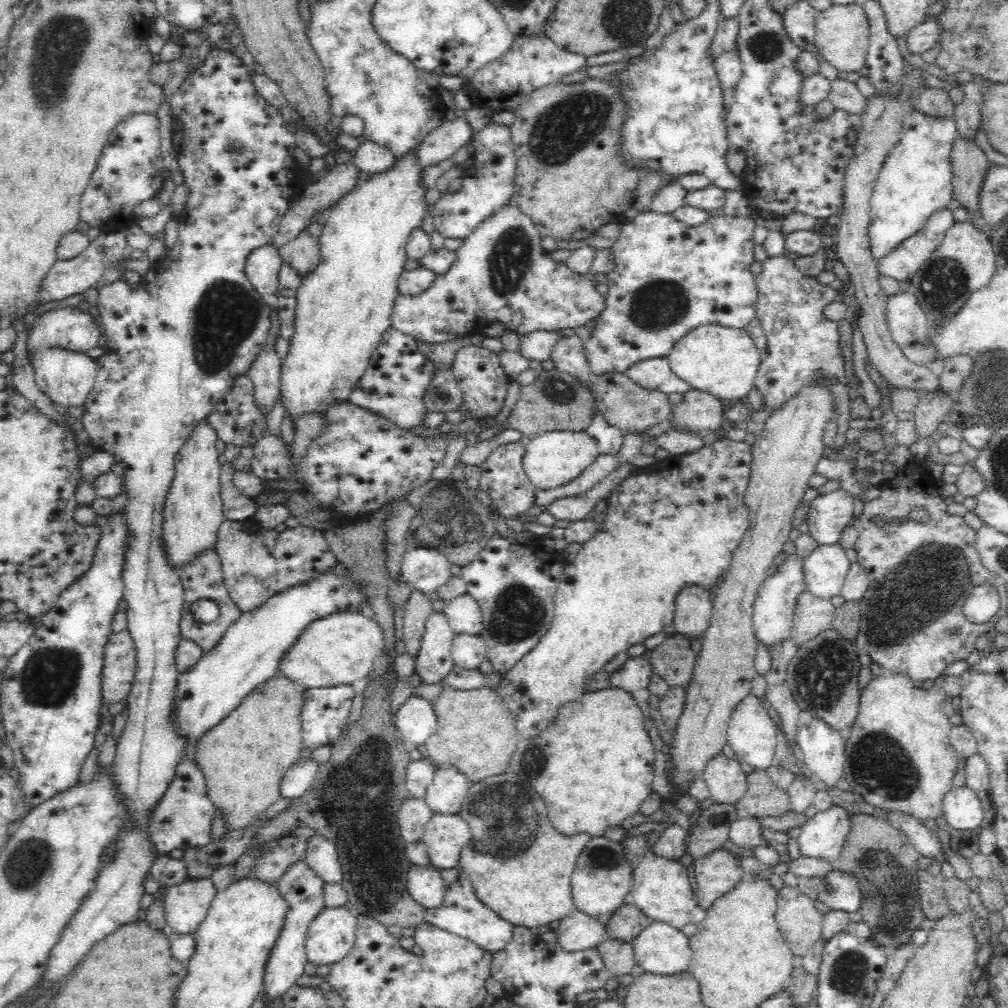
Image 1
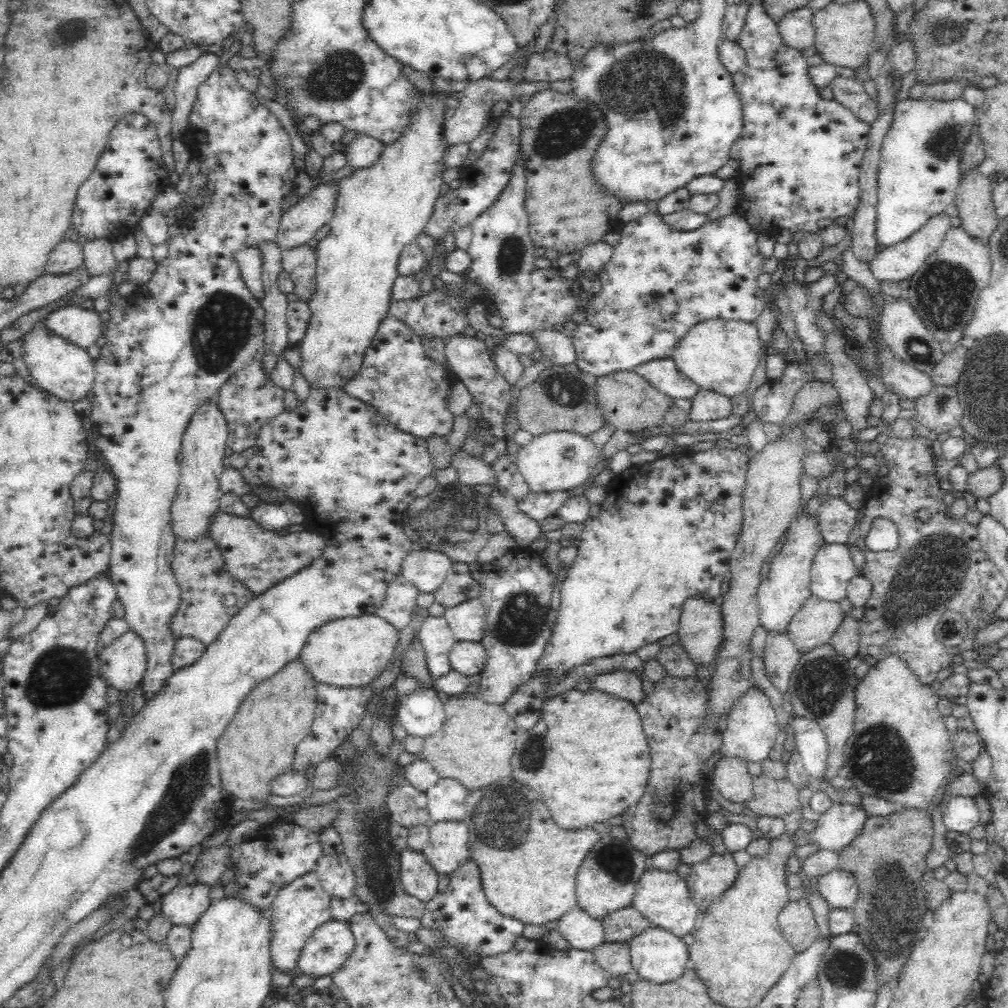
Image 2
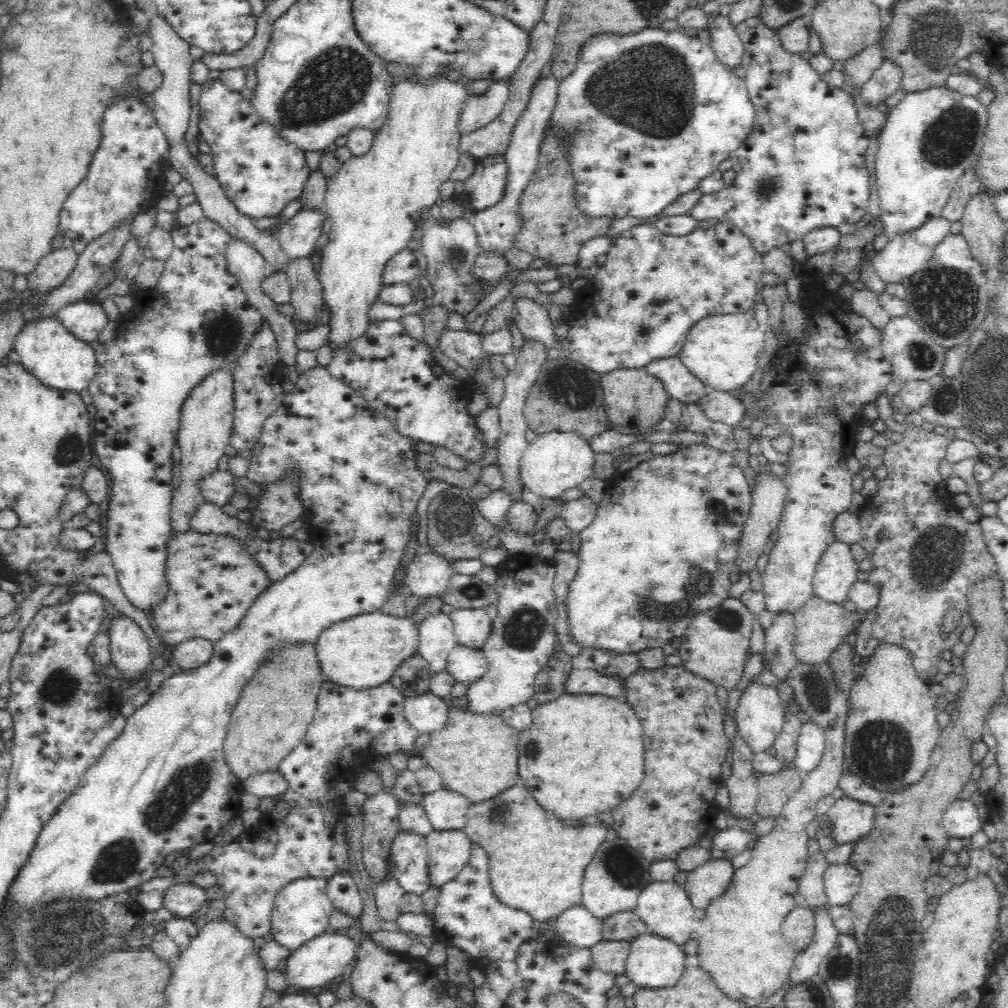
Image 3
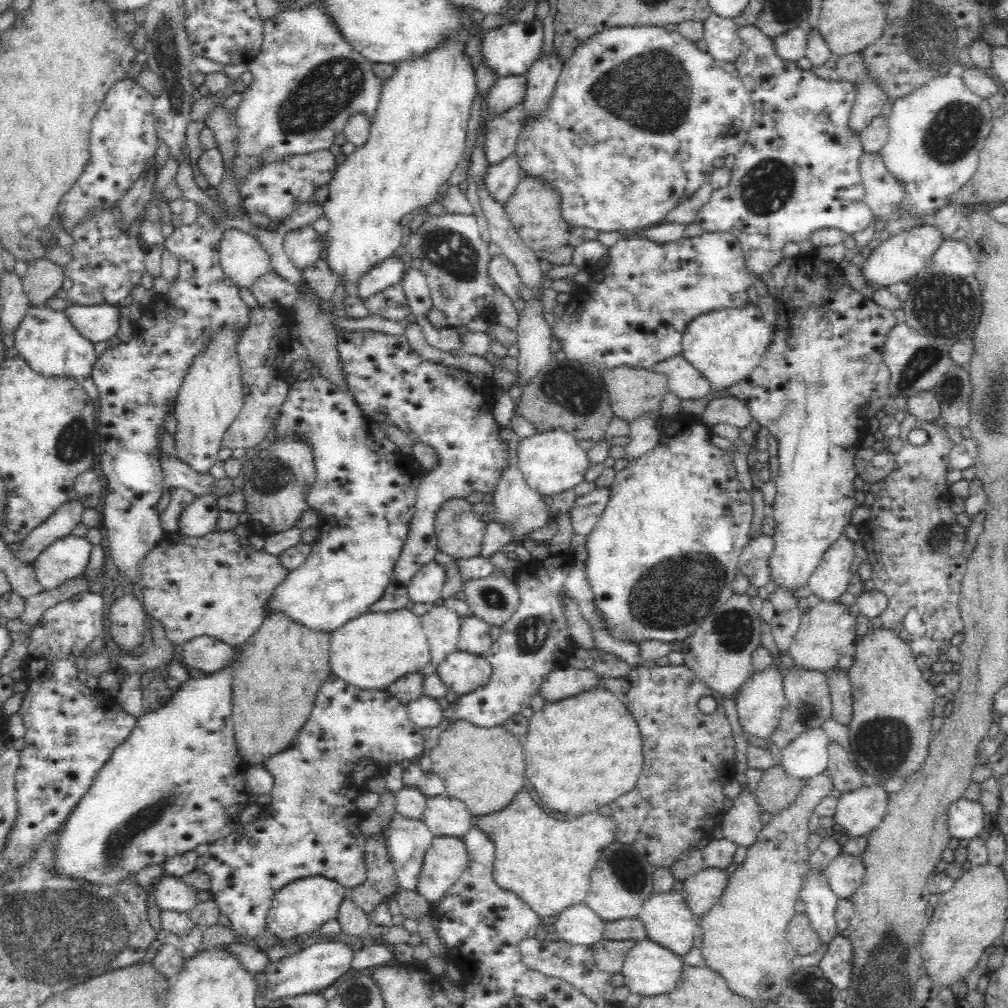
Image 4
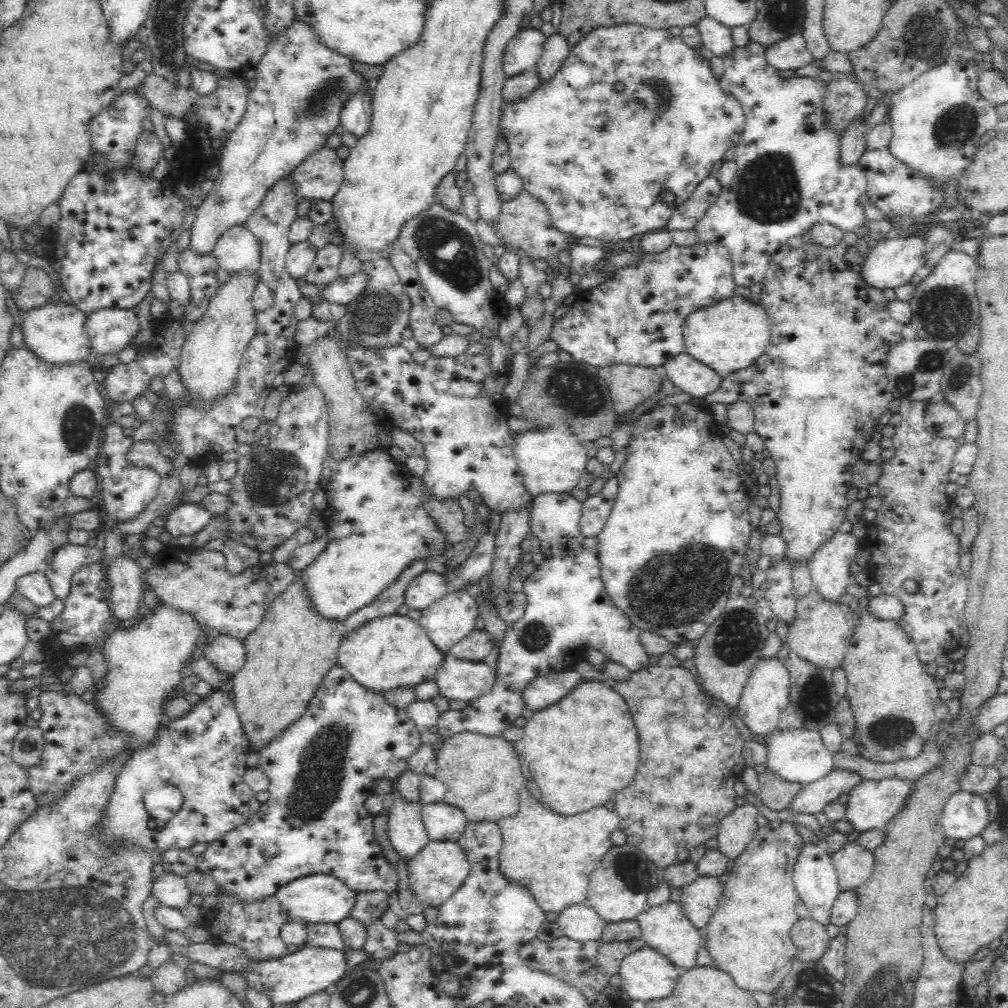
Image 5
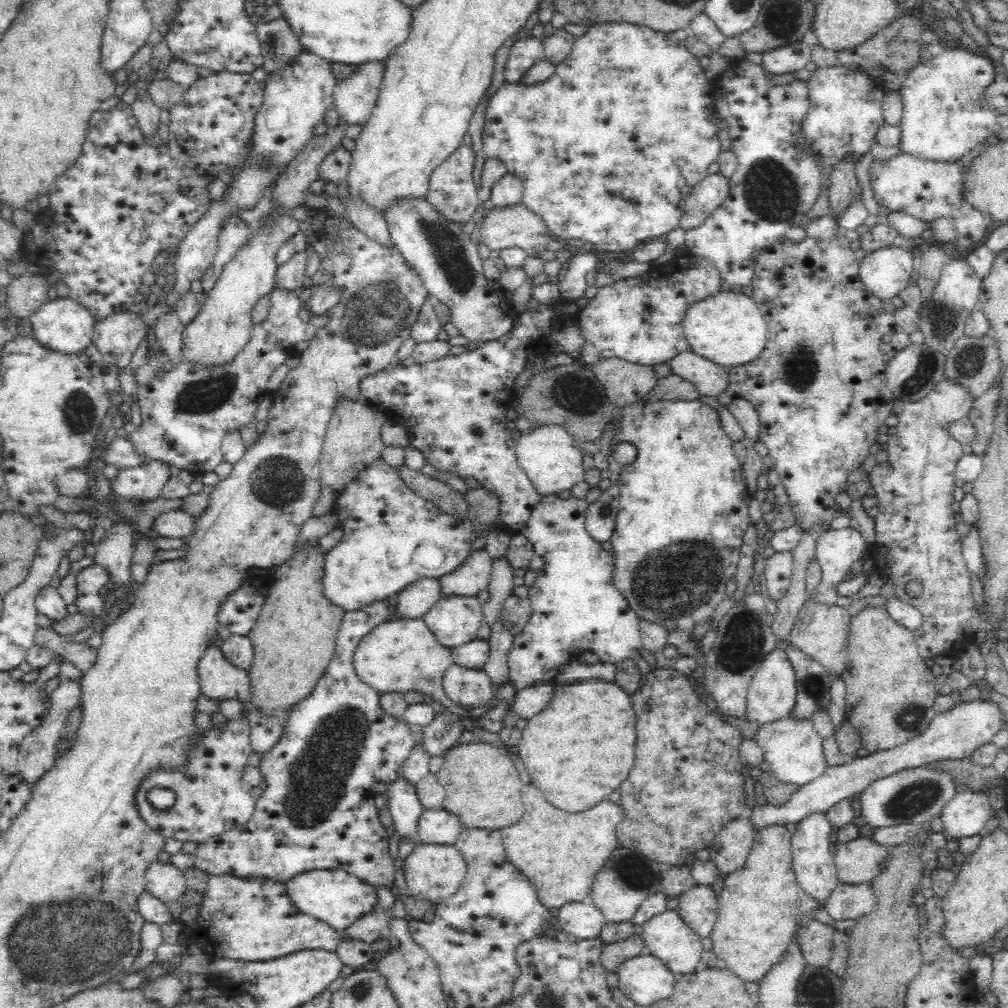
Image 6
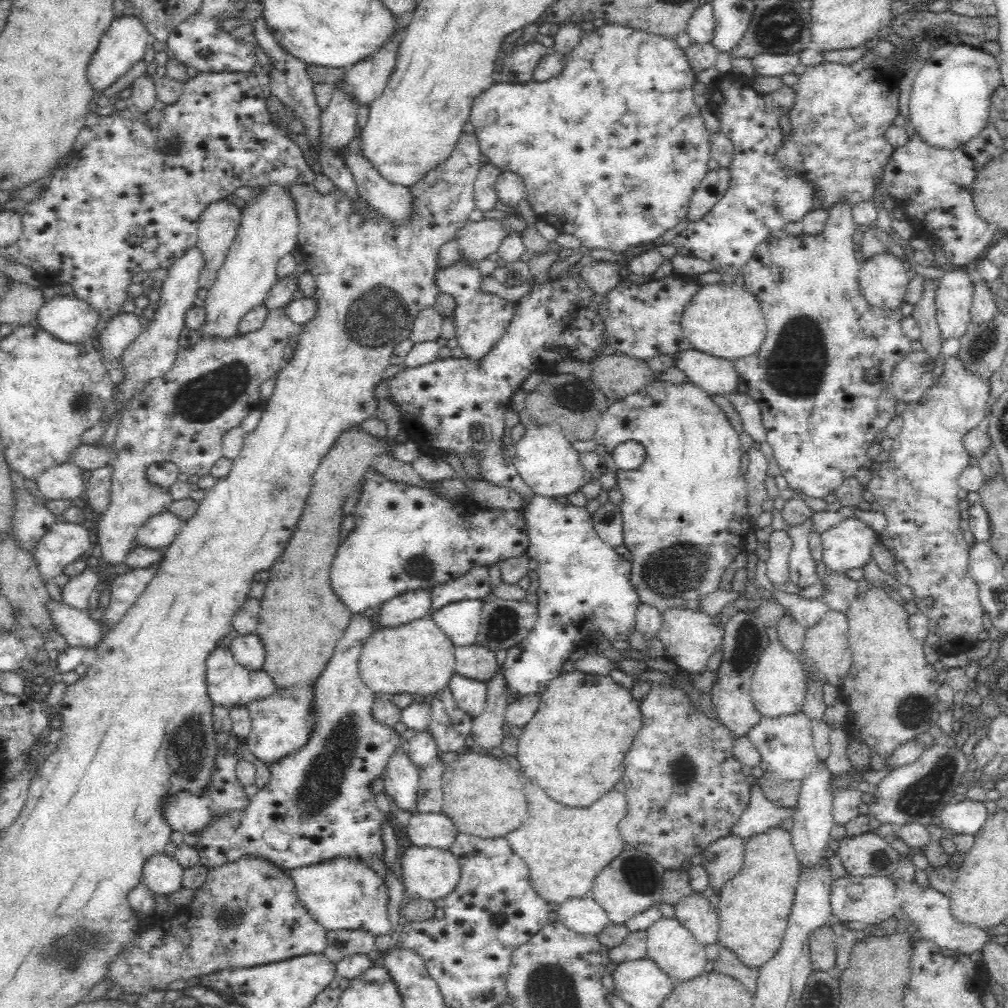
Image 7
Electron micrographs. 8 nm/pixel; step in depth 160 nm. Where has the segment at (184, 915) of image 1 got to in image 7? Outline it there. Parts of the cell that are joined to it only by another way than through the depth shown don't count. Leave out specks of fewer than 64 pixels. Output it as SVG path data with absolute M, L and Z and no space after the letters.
M162 851L144 861L141 882L153 893L167 895L182 887L183 870L176 857Z

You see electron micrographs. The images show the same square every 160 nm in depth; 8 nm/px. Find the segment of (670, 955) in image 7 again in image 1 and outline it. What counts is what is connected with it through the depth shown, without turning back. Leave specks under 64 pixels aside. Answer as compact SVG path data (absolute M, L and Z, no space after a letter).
M650 852L640 856L633 872L630 901L653 921L664 922L680 930L690 924L690 912L696 908L688 870L678 860L666 860Z

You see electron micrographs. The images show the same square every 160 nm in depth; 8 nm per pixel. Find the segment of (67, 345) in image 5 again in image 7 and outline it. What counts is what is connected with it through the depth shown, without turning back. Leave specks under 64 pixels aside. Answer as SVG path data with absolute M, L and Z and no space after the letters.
M54 295L38 310L39 326L68 343L91 341L100 320L100 313L88 301L76 295Z

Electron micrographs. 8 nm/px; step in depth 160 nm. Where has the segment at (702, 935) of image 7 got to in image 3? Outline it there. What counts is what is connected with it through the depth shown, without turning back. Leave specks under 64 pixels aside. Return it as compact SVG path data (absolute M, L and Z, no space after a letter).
M711 859L687 872L682 885L695 910L704 910L732 882L735 868L729 860Z

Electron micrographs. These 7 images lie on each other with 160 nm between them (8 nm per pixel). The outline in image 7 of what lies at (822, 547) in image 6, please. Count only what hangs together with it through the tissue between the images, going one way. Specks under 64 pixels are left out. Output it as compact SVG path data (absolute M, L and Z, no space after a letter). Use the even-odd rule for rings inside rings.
M853 514L821 532L823 560L830 572L844 574L871 561L870 552L878 542L874 528ZM778 588L772 590L772 595L784 606L784 609L793 615L793 618L805 631L814 629L829 610L826 604L818 601L818 598L806 599L800 597L799 594L782 592Z

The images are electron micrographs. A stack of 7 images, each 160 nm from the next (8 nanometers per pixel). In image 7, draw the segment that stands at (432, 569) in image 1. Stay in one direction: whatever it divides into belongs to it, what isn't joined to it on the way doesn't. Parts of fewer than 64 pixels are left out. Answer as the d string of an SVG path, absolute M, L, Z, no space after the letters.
M428 589L407 591L388 600L377 609L376 622L378 622L378 626L380 628L395 628L428 616L427 612L432 604L430 591Z

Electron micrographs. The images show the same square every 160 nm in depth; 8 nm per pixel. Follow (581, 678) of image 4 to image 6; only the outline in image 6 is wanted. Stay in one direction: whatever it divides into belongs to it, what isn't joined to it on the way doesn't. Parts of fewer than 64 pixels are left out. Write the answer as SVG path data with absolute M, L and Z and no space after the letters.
M542 682L538 686L523 688L515 695L515 702L511 712L515 718L532 718L542 711L548 702L552 700L553 682Z

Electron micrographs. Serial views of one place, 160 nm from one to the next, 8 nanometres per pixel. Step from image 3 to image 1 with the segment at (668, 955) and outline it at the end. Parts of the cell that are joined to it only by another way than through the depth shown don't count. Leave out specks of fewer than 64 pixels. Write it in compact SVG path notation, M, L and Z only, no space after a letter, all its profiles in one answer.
M653 921L633 938L635 961L644 972L674 976L688 971L692 951L689 937L664 922Z

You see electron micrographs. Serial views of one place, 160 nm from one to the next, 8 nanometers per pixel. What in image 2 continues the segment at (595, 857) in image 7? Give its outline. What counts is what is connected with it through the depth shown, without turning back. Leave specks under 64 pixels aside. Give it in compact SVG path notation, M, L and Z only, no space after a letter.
M514 777L504 778L490 786L467 794L465 799L464 824L469 828L468 848L470 857L478 863L482 875L482 887L492 906L504 916L516 917L528 924L545 924L559 919L577 904L576 876L579 868L601 835L591 826L580 830L564 830L552 820L546 806L538 796L522 786Z

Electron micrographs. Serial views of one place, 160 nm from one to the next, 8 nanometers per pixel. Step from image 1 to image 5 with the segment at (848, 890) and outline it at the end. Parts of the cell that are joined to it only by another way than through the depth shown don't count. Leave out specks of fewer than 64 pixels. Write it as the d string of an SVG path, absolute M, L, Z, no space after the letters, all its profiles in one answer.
M857 841L848 842L831 855L840 890L856 889L874 872L874 852Z

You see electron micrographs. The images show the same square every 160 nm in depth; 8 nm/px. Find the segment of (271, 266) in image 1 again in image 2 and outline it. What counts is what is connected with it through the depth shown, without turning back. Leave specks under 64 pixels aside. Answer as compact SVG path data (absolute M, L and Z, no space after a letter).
M252 245L244 246L233 252L233 259L240 269L241 279L252 296L260 303L264 298L261 279L262 263L258 250Z

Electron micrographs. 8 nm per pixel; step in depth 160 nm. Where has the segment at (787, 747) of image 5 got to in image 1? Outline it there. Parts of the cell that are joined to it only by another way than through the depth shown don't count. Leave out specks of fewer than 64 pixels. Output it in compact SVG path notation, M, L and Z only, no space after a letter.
M804 707L796 726L795 740L804 755L804 770L827 787L833 787L843 777L847 735L834 732Z

